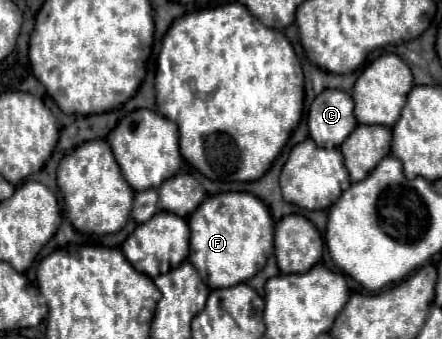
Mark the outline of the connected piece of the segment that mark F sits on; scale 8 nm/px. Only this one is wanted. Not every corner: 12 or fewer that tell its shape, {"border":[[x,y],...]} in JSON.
{"border":[[249,192],[205,198],[189,262],[213,290],[273,252],[273,216]]}

